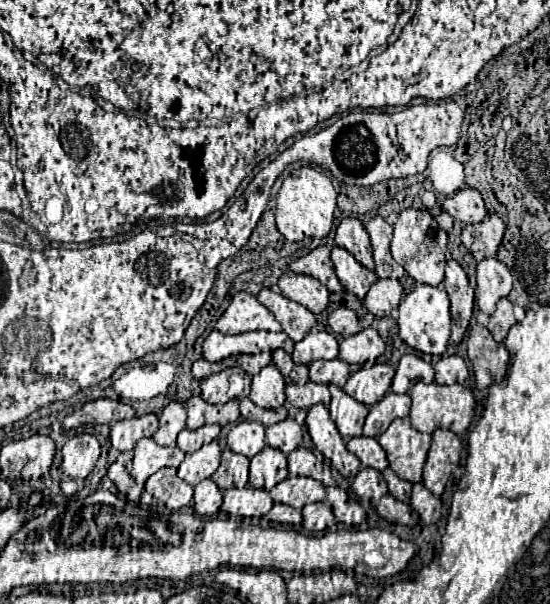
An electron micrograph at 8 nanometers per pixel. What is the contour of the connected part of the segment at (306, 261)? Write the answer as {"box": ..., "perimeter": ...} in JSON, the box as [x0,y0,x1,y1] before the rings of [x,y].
{"box":[290,245,334,285],"perimeter":[[[320,245],[314,251],[310,251],[308,255],[296,259],[294,263],[290,263],[290,271],[300,273],[300,275],[310,275],[326,285],[328,279],[334,275],[334,267],[330,261],[330,247]]]}

